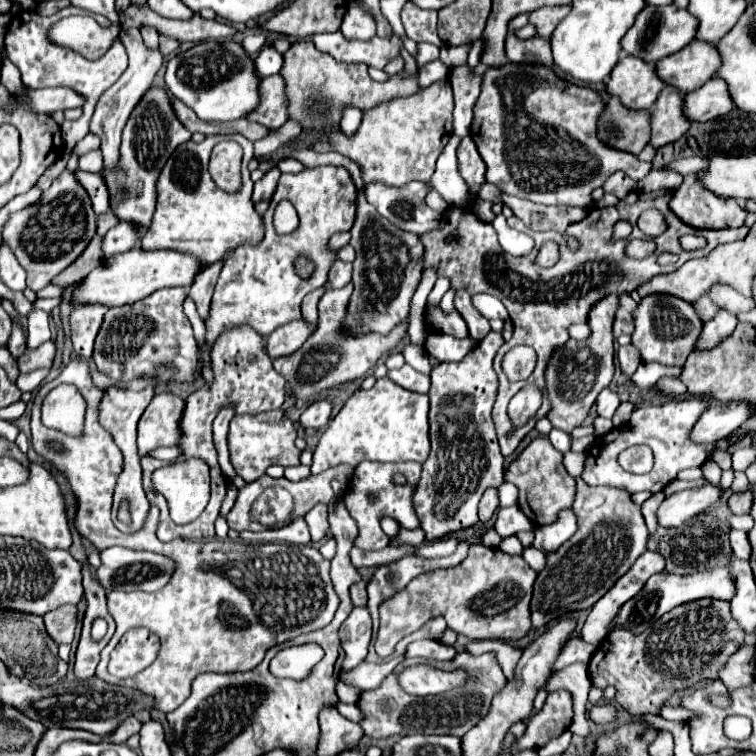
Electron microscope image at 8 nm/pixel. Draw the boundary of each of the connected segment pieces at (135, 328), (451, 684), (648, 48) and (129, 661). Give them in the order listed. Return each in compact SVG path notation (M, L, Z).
M164 288L130 306L110 308L94 344L96 368L112 380L154 376L164 384L194 382L196 340L192 334L192 324L182 310L184 300L186 290Z
M410 666L400 674L400 686L414 696L426 698L426 696L439 696L446 690L452 690L460 686L466 680L464 670L456 672L444 672L432 666Z
M646 6L638 14L634 26L624 34L622 50L648 64L656 64L660 58L666 58L684 48L694 38L696 26L696 18L690 16L686 10L680 10L676 6Z
M132 628L122 636L118 646L114 648L108 670L116 678L130 678L156 660L158 648L158 637L150 630Z

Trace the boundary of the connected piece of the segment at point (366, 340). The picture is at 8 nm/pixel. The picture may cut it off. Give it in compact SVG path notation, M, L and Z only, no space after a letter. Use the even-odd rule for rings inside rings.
M348 284L340 290L328 288L328 292L320 298L320 304L318 304L320 320L318 320L318 328L314 330L314 334L310 334L310 338L294 354L274 360L274 370L278 370L286 378L292 392L296 394L296 408L308 406L322 392L328 392L330 388L334 388L342 382L350 382L354 378L364 376L368 370L374 368L374 364L380 358L384 358L388 352L392 352L392 348L398 344L398 340L406 334L408 320L398 324L388 336L368 334L362 338L346 338L344 334L340 334L340 322L344 318L350 294L352 294L352 284Z

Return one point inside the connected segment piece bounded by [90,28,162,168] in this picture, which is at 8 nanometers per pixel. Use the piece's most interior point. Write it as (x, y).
(114, 108)

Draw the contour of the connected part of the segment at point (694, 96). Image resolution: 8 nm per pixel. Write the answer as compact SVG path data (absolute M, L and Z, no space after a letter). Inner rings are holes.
M718 76L710 78L702 88L684 94L684 116L692 122L708 122L734 108L726 82Z

